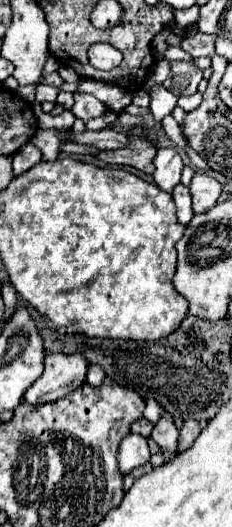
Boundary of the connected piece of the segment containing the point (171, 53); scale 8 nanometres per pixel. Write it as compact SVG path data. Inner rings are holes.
M169 46L165 52L164 57L170 61L172 60L183 60L193 62L193 57L191 57L187 52L183 51L181 47Z

